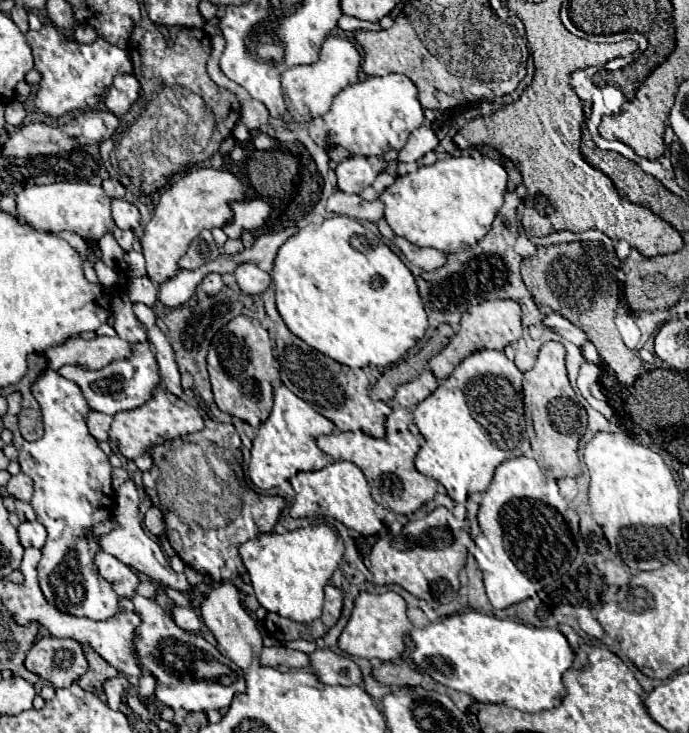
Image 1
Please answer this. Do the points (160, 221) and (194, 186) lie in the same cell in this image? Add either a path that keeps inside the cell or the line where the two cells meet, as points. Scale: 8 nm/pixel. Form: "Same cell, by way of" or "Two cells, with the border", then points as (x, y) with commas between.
Same cell, by way of (165, 220)

